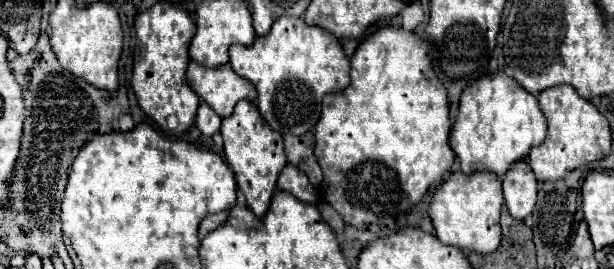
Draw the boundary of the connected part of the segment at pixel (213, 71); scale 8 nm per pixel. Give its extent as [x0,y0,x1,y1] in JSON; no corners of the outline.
[188,61,256,117]

